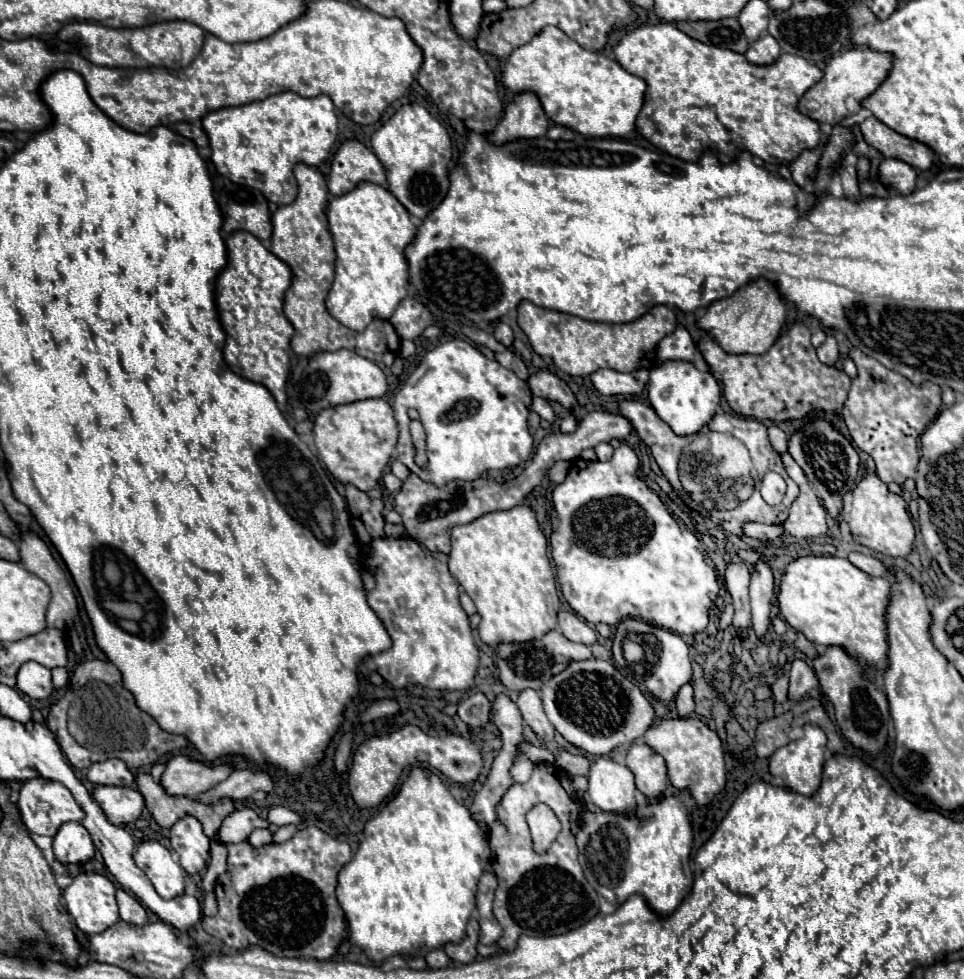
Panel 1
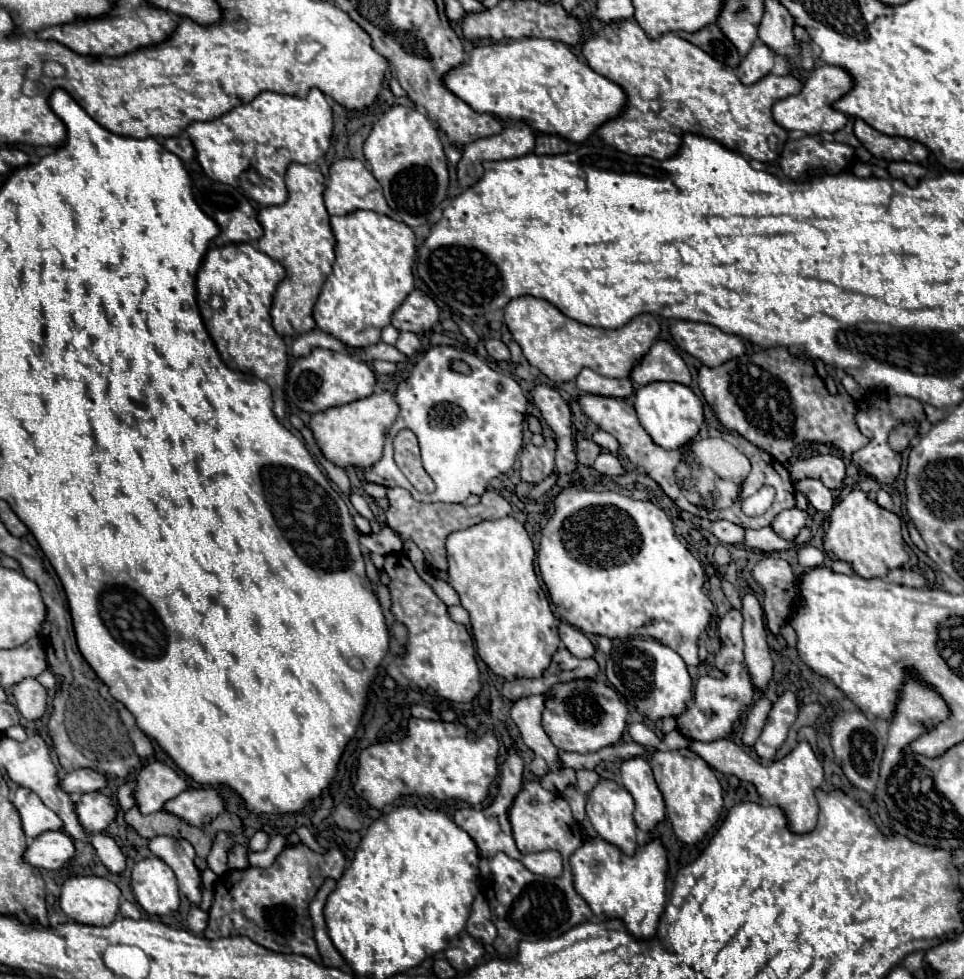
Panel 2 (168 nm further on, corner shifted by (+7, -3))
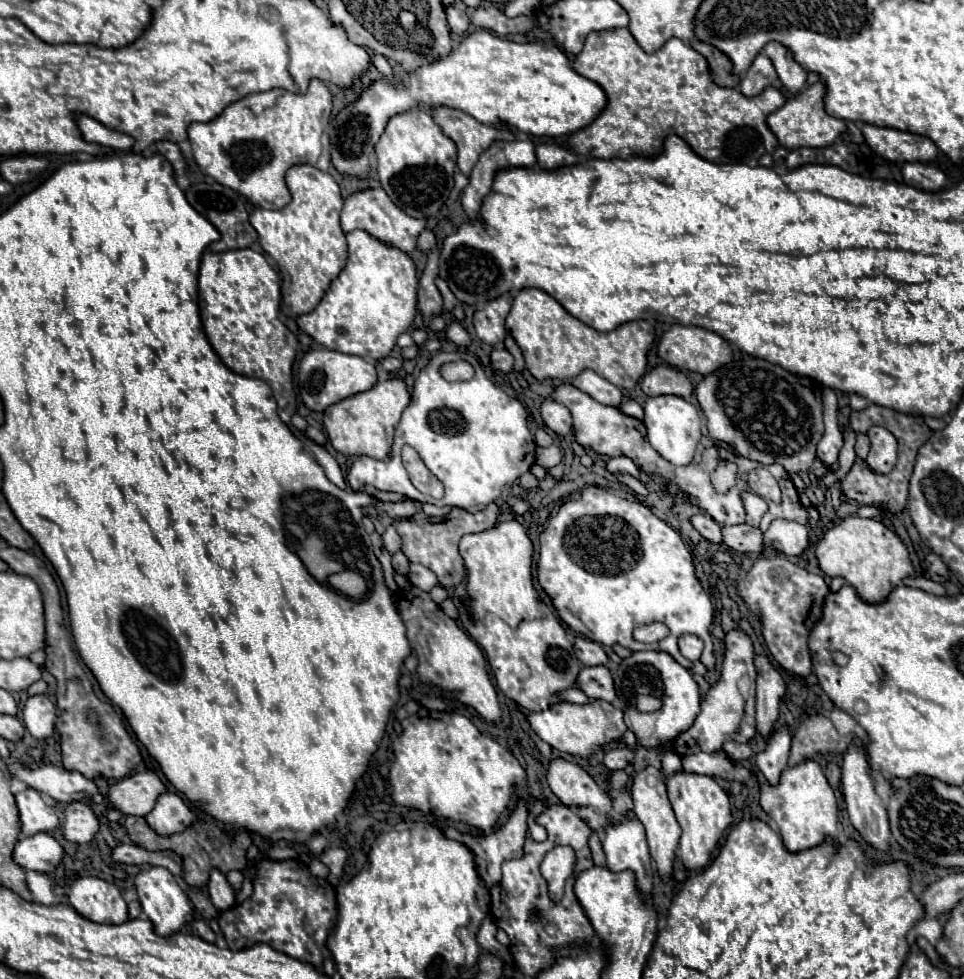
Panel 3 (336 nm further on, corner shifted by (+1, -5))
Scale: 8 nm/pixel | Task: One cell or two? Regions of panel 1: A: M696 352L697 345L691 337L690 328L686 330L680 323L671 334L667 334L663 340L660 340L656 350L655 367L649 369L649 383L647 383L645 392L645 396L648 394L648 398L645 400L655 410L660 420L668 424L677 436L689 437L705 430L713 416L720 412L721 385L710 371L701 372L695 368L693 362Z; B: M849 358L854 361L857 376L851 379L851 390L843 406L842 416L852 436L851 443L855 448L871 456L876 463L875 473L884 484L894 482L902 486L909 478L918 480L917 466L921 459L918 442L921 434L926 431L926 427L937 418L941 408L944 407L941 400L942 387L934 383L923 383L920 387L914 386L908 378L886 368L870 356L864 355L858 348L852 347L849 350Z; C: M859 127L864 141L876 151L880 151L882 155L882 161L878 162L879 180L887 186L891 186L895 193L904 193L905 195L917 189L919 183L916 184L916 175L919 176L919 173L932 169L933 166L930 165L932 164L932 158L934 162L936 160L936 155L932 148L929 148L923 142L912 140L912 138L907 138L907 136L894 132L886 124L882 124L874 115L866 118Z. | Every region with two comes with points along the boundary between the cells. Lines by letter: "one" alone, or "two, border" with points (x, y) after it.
A: two, border (692, 363), (685, 360), (665, 360), (655, 367)
B: one
C: two, border (882, 158), (902, 159), (909, 163), (918, 173)

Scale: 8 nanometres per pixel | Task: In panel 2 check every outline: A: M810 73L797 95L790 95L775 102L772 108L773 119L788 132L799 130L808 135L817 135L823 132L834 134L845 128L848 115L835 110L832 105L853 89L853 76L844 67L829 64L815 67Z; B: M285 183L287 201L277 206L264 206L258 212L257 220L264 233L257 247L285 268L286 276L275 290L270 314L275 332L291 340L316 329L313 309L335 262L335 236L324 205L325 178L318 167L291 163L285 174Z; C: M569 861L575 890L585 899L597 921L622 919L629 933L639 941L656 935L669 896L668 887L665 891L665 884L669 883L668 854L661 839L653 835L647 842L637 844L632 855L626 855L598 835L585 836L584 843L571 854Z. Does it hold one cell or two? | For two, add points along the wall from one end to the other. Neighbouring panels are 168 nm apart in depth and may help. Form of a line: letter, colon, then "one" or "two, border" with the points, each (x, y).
A: one
B: one
C: one

